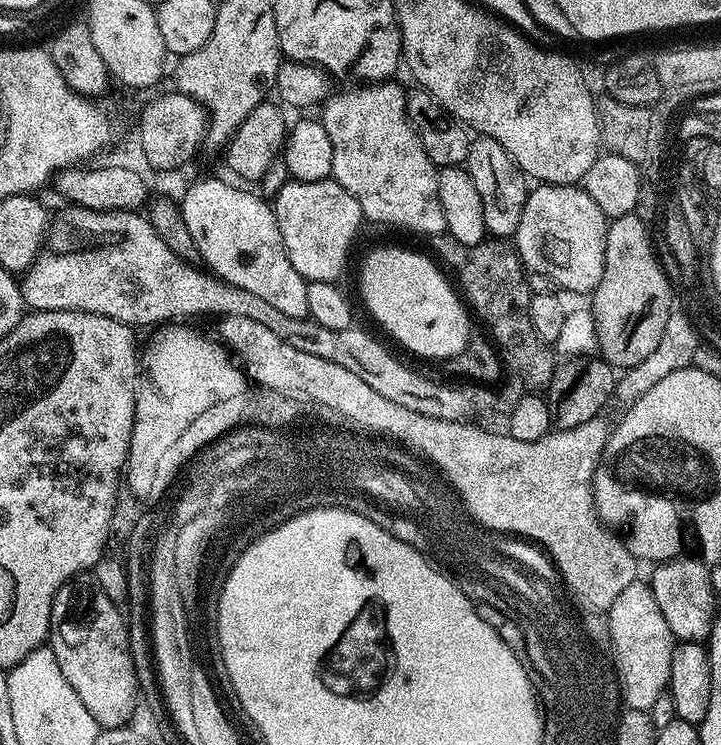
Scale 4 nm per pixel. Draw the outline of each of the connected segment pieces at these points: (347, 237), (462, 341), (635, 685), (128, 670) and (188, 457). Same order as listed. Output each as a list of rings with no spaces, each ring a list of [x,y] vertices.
[[[289,179],[274,199],[278,230],[290,258],[290,266],[298,270],[300,280],[336,282],[348,264],[348,251],[362,225],[358,202],[334,179],[306,182]]]
[[[376,248],[360,268],[360,292],[373,318],[401,344],[401,349],[443,362],[462,354],[467,346],[470,312],[457,289],[448,285],[449,277],[440,273],[441,265],[432,260],[408,248]]]
[[[637,582],[626,586],[622,594],[607,609],[609,634],[612,639],[612,655],[615,659],[616,676],[620,684],[620,696],[625,705],[634,710],[649,711],[658,697],[665,695],[670,678],[670,662],[674,637],[651,587],[647,583]]]
[[[93,591],[88,604],[88,621],[72,632],[72,624],[64,620],[50,628],[50,647],[66,682],[74,686],[74,694],[82,698],[82,706],[90,710],[101,729],[119,728],[120,720],[132,706],[131,696],[138,689],[132,651],[128,645],[128,626],[123,611],[106,594]]]
[[[176,328],[173,332],[168,332],[165,334],[161,340],[156,341],[148,350],[148,357],[143,357],[142,360],[142,376],[148,379],[148,384],[141,383],[136,390],[136,417],[134,418],[134,426],[132,427],[132,437],[130,438],[130,446],[128,447],[128,458],[126,461],[126,474],[128,472],[128,488],[133,492],[134,495],[137,496],[140,500],[160,500],[163,501],[165,499],[168,487],[172,484],[172,479],[176,476],[176,471],[179,470],[180,467],[183,469],[185,465],[189,463],[205,447],[206,441],[205,437],[200,434],[196,434],[196,436],[188,436],[188,431],[192,428],[192,423],[194,425],[197,422],[200,422],[203,418],[205,411],[211,407],[214,407],[218,402],[225,402],[229,400],[231,397],[237,397],[238,393],[243,391],[246,388],[246,376],[243,371],[239,367],[235,368],[228,362],[229,353],[225,351],[223,347],[219,343],[211,344],[208,340],[203,340],[200,336],[195,336],[192,332],[187,332],[184,328]]]

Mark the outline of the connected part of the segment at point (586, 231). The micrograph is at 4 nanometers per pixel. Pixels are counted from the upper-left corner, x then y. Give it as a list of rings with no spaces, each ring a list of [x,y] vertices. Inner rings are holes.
[[[537,183],[529,191],[526,206],[522,210],[522,222],[518,222],[518,230],[514,237],[514,247],[520,262],[528,272],[546,274],[557,289],[568,292],[596,291],[598,282],[602,282],[602,274],[606,266],[606,234],[608,233],[608,217],[598,210],[594,198],[584,192],[583,187],[570,184]]]

